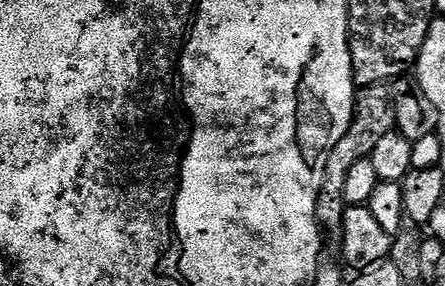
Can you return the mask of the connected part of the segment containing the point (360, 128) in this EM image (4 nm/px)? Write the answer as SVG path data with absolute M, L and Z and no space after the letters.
M386 84L362 86L355 95L355 114L349 131L345 131L341 143L333 147L333 155L329 155L329 163L325 167L325 175L317 199L315 217L326 232L328 229L329 232L338 234L343 228L343 216L348 207L345 199L345 178L349 176L353 163L370 157L373 147L377 147L377 142L393 132L396 132L396 127L392 90Z

